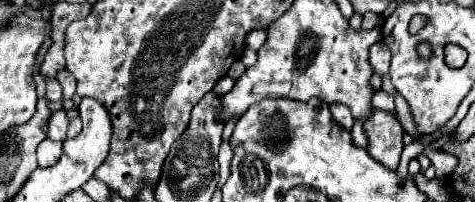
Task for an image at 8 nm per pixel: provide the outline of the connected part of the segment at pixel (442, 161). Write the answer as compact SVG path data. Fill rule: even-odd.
M424 146L424 154L430 158L437 178L445 179L452 175L458 162L455 156L444 154L441 150L435 151L432 146Z

